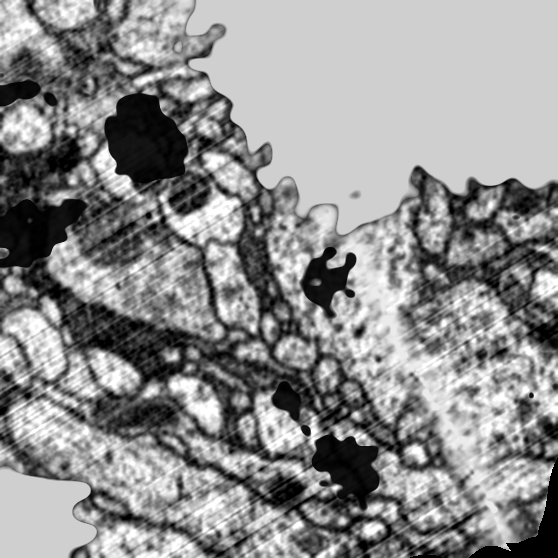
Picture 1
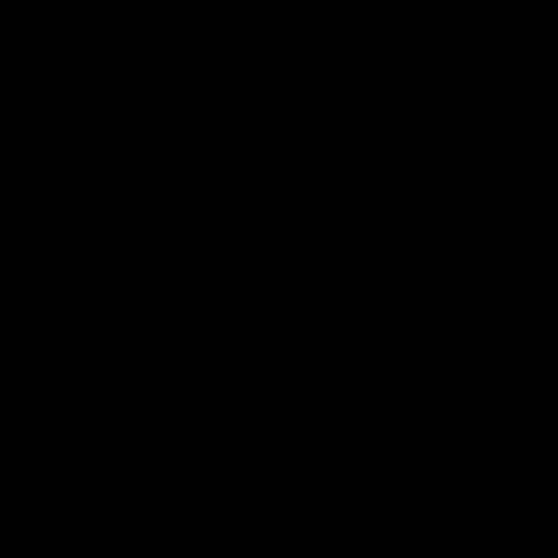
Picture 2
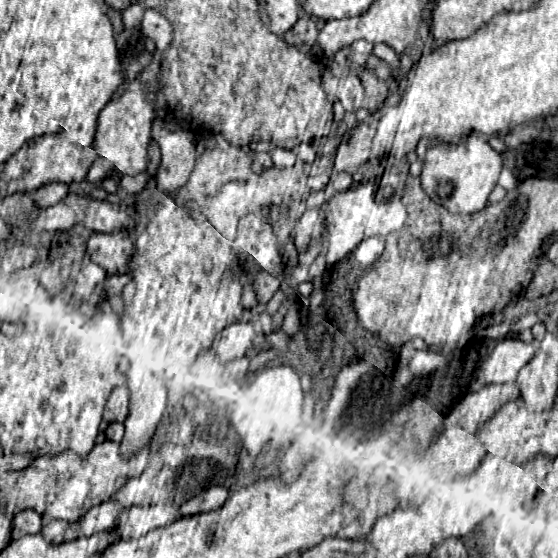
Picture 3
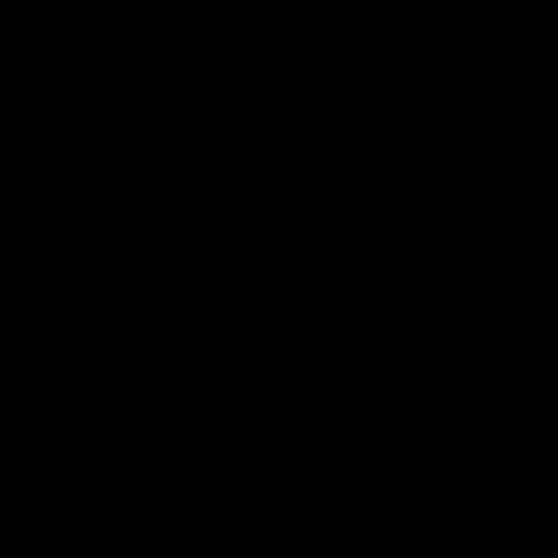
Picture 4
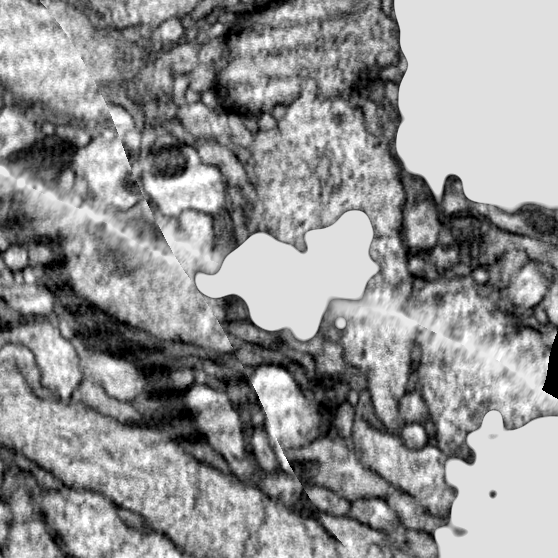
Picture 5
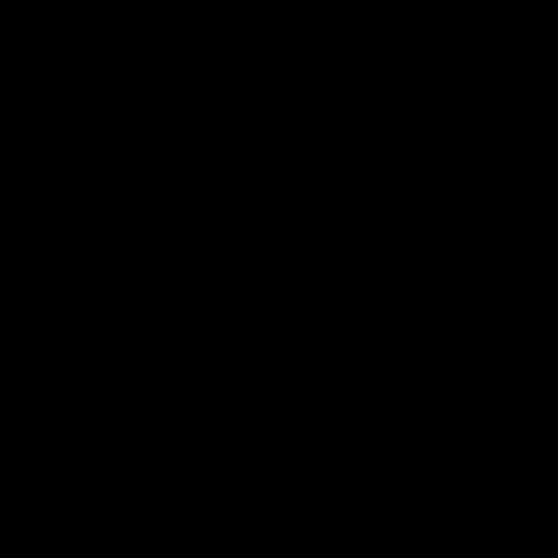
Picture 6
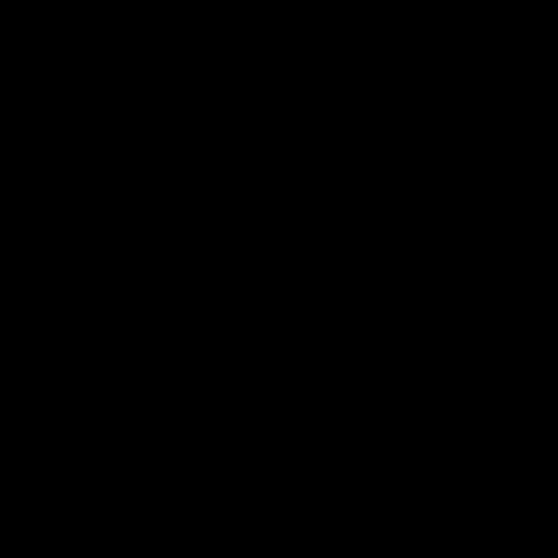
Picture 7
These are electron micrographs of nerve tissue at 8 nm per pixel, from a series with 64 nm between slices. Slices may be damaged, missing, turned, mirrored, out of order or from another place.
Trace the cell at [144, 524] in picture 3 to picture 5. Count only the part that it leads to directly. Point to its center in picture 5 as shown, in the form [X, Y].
[373, 511]

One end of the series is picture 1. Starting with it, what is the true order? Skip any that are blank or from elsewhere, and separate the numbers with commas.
1, 5, 3

